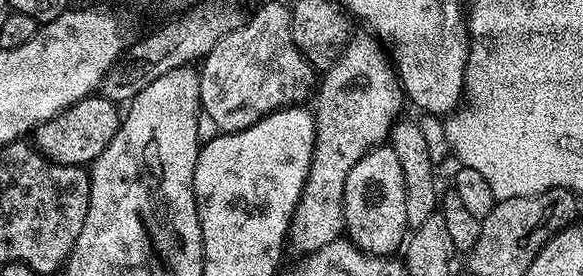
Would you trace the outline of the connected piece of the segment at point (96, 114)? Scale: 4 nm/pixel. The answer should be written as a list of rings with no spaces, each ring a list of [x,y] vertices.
[[[103,96],[84,98],[78,104],[58,112],[58,116],[37,126],[34,131],[34,145],[51,162],[87,167],[95,162],[99,154],[106,148],[106,144],[110,144],[110,140],[114,140],[121,125],[122,110],[117,103]]]

